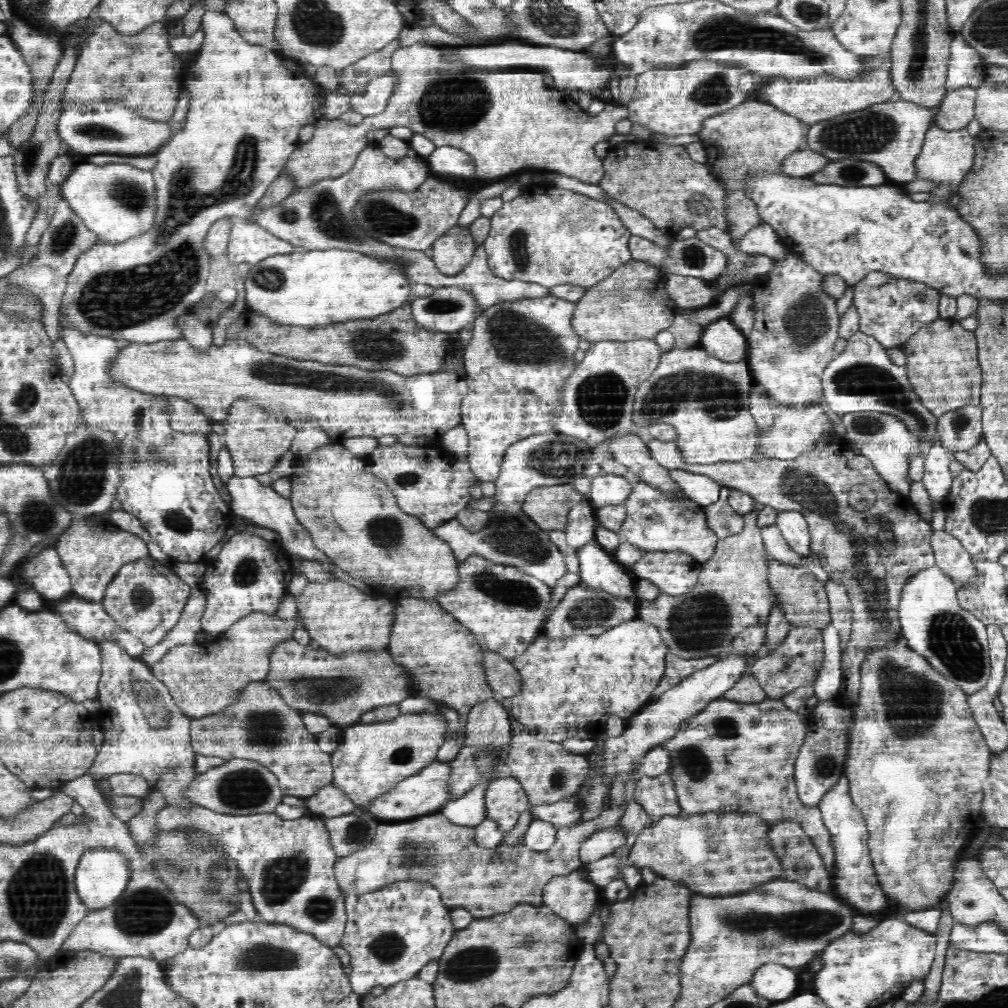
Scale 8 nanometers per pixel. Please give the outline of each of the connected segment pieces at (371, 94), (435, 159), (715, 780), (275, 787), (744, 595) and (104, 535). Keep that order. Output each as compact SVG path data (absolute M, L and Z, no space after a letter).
M388 71L371 78L362 92L351 93L351 110L364 117L382 112L386 108L396 84L394 71Z
M436 147L434 152L426 158L428 170L438 172L447 178L468 178L476 176L476 165L470 155L458 147Z
M725 698L712 700L702 712L684 720L678 732L661 745L670 754L671 767L668 773L674 781L682 815L750 813L769 822L786 820L800 824L820 853L826 871L832 872L835 860L832 835L826 829L820 808L808 807L798 798L794 780L795 762L810 724L804 715L789 710L783 700L767 698L758 703L736 703Z
M240 758L224 761L219 767L211 768L194 777L185 790L185 797L194 804L212 809L213 812L233 814L233 816L274 813L276 807L282 803L283 796L274 773L259 762Z
M759 507L748 514L744 514L743 529L735 535L727 536L717 542L717 548L710 560L701 564L698 582L690 592L680 596L670 596L662 593L653 601L642 600L638 606L638 618L657 625L662 634L669 652L685 658L698 658L706 656L721 656L728 649L734 638L750 628L750 626L766 626L773 598L767 577L767 564L770 557L765 551L760 528L757 527L756 518Z
M92 515L78 517L55 542L55 549L68 571L72 592L78 598L100 604L104 600L106 586L114 580L122 565L148 556L148 545L142 538L117 527L111 520L94 521Z

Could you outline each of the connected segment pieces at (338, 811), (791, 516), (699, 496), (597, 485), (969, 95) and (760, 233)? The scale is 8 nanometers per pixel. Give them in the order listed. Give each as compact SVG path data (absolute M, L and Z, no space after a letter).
M334 783L326 785L316 795L310 796L310 799L304 801L308 805L311 816L323 819L359 811L352 799L342 789L334 787Z
M778 510L775 524L781 530L786 542L804 558L810 554L811 536L804 515L796 511Z
M670 468L672 479L685 496L696 501L702 508L718 502L721 485L705 474Z
M604 474L591 479L591 489L587 500L595 508L607 504L620 504L632 492L632 484L618 474Z
M956 89L946 94L934 124L948 131L966 127L975 118L975 89Z
M762 223L754 226L750 232L746 232L744 238L740 238L734 248L748 254L766 255L775 261L786 259L789 248L785 245L770 224Z

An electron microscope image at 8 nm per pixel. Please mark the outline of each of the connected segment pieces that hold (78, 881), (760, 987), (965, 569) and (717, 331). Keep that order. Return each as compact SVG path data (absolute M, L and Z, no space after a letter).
M98 847L86 849L76 868L74 884L82 902L90 910L105 909L122 896L130 882L130 862L122 852L114 848Z
M769 963L754 972L750 985L754 987L756 995L772 1002L786 1000L796 994L801 983L800 970Z
M933 531L930 538L935 564L948 573L954 584L974 583L975 567L971 554L961 542L946 531Z
M726 317L711 322L700 338L700 347L723 361L739 361L747 356L748 344L743 333Z

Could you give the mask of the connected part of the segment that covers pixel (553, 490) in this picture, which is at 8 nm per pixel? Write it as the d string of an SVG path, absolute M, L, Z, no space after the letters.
M564 484L533 488L521 506L524 514L548 532L564 530L570 508L582 500L584 497L573 484Z

